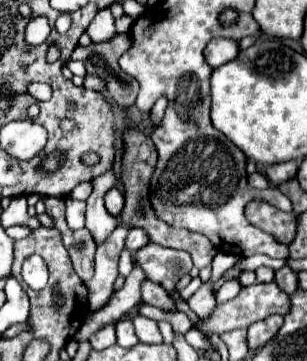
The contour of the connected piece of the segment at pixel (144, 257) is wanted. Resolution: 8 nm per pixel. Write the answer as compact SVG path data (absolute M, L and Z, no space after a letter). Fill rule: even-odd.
M146 244L132 258L142 266L148 280L160 284L164 290L174 292L178 280L192 270L192 258L184 250L160 248L160 244Z

